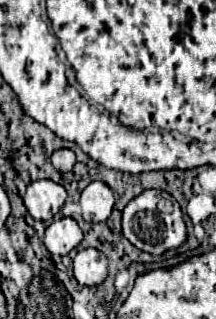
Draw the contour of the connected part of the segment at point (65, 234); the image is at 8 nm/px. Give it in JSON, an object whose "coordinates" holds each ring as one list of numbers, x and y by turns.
{"coordinates":[[73,218,53,220,45,228,45,236,43,236,43,244,53,256,69,254,81,240,83,240,83,232]]}

